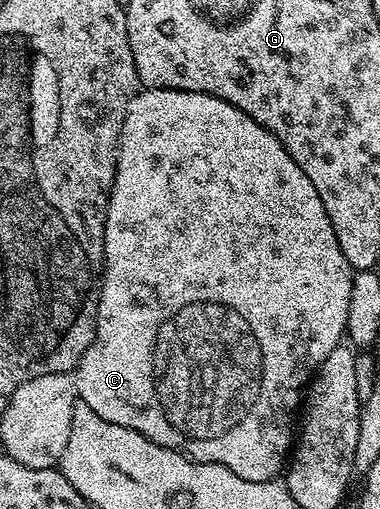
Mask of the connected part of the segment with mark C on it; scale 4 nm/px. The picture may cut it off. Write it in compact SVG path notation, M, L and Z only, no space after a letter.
M166 87L138 90L127 105L121 147L117 150L117 172L105 218L105 272L101 275L97 336L75 368L77 398L95 409L103 421L135 429L155 445L180 451L197 463L218 463L231 469L235 477L243 477L243 481L276 480L286 470L295 443L295 420L303 392L327 353L346 334L354 274L347 257L343 257L343 249L339 249L331 217L327 217L315 185L268 129L214 95Z

